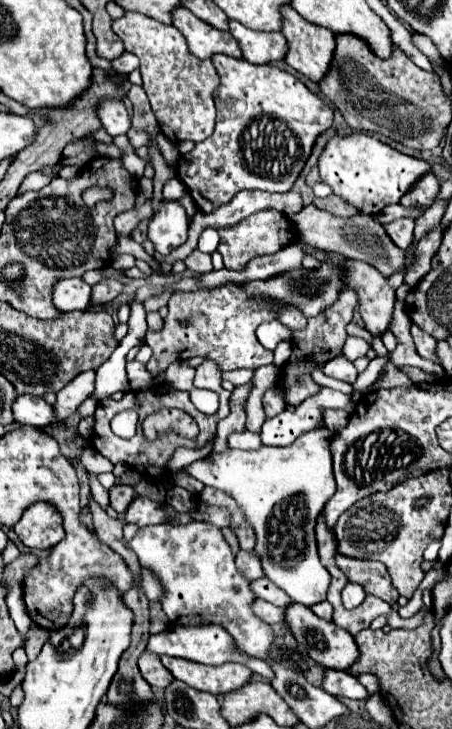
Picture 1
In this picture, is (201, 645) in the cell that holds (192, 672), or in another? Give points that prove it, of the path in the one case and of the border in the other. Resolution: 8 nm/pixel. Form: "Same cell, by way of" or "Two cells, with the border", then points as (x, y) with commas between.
Two cells, with the border (160, 656), (168, 655), (210, 666), (237, 662), (241, 663), (241, 665), (246, 665), (252, 672)

